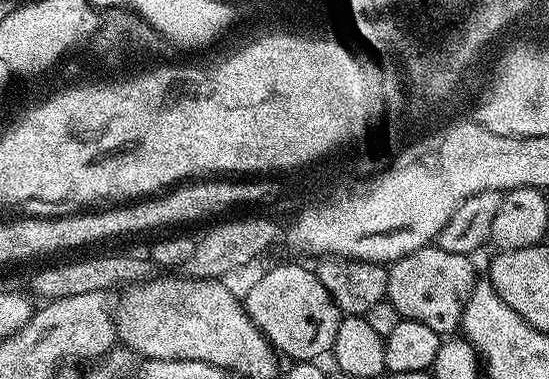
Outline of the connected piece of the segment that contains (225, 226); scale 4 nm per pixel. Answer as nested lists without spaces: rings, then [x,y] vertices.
[[[262,216],[224,220],[210,227],[200,239],[195,241],[194,255],[178,268],[179,275],[194,279],[223,279],[230,272],[242,268],[266,253],[280,238],[282,228],[272,220]]]

